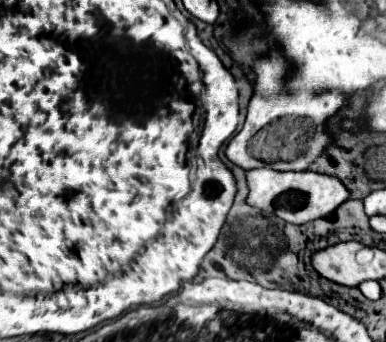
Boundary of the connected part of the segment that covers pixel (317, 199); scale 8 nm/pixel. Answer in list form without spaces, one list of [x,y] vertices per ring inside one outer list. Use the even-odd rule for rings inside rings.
[[[252,169],[246,173],[246,183],[248,183],[248,197],[246,197],[248,205],[264,213],[274,213],[276,217],[294,225],[304,225],[314,219],[326,217],[350,197],[350,193],[346,193],[346,187],[340,181],[336,181],[336,177],[312,171],[280,173],[274,169]]]

